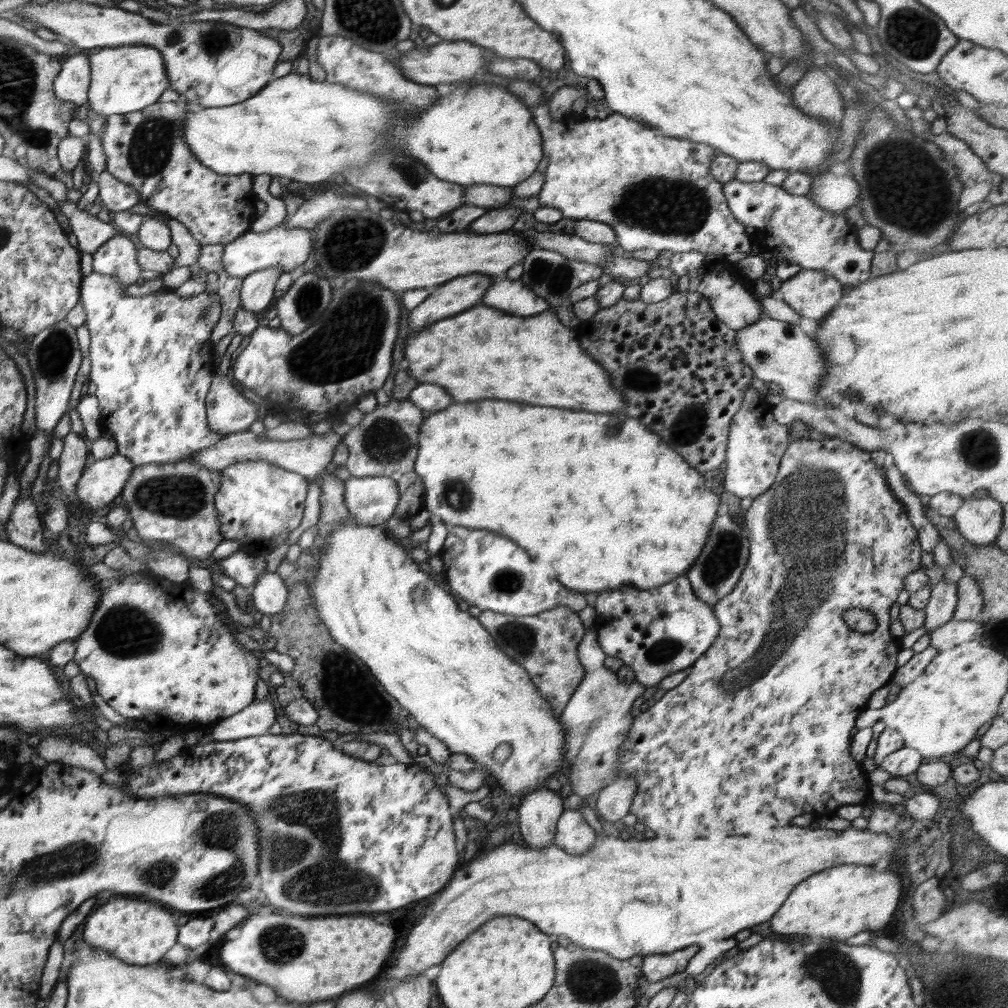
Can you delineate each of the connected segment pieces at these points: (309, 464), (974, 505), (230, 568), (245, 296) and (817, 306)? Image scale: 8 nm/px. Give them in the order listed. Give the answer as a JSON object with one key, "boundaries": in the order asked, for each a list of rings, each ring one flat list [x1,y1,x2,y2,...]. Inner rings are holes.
{"boundaries":[[[247,430,227,434,218,443,213,444,211,447,201,448,188,457,189,460,195,460,200,466,208,470,215,470,216,472,224,472,231,464,235,464,236,462,254,461,255,459,267,460,280,468,285,468,290,472,297,472,305,476,306,479,311,478,316,480,320,475,325,474,328,464,331,463,332,456,334,456,334,450,336,450,336,446,342,440,343,437,334,431,330,431,324,435,309,436,300,440,283,441,268,438,257,440,254,433]],[[985,494,968,497,952,517,965,539,979,545,994,544,1004,521,1003,504]],[[236,551,229,557,214,560,218,569,237,584,251,588,260,578,263,572,266,572,266,560,262,555,249,554,243,551]],[[268,267,243,277,241,308,261,317,265,308,274,300,274,286,283,271,280,267]],[[802,269,792,278,781,281,777,295,804,319,822,324,843,298,843,285,825,271]]]}

